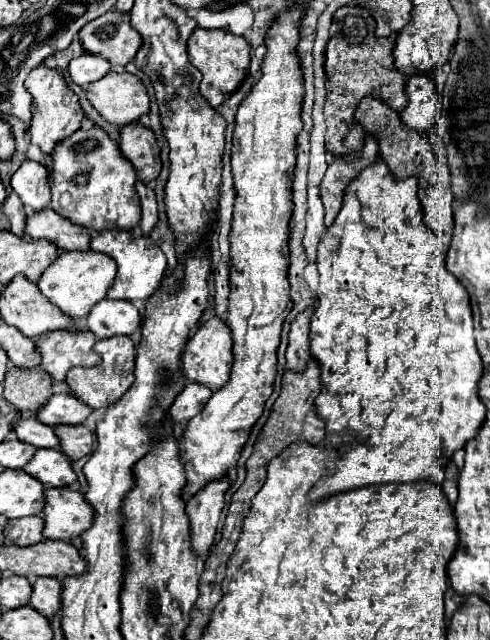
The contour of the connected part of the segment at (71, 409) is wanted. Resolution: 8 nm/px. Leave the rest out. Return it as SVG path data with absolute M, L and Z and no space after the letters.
M53 394L45 406L37 410L37 420L47 424L47 426L57 426L57 424L81 424L85 418L89 418L93 410L79 402L71 394Z

